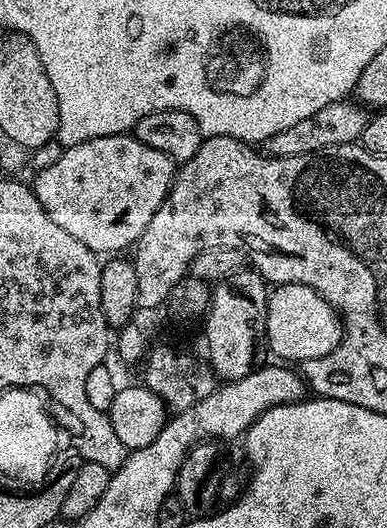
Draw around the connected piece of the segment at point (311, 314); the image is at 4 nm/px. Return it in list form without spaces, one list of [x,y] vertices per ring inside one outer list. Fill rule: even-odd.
[[[281,283],[278,284],[268,294],[267,297],[267,316],[265,317],[265,347],[269,352],[276,355],[276,360],[282,361],[287,365],[302,365],[310,359],[320,359],[325,357],[330,351],[339,348],[339,343],[343,340],[343,321],[333,304],[325,301],[313,289],[309,289],[300,283]]]

